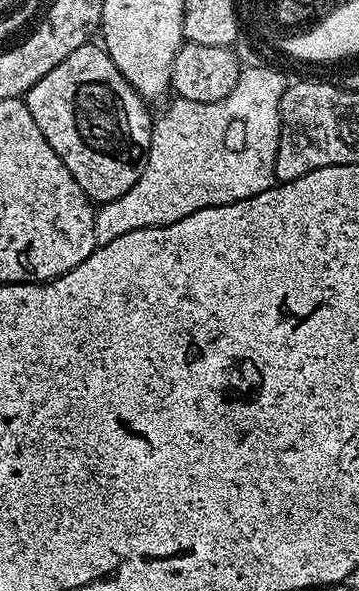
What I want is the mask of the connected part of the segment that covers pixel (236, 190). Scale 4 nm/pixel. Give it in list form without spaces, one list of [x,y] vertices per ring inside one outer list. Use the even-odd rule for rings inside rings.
[[[246,65],[234,90],[221,100],[195,103],[194,100],[174,97],[174,102],[161,115],[156,115],[149,155],[141,167],[139,180],[135,180],[133,187],[123,192],[123,196],[96,207],[95,240],[98,246],[111,244],[111,240],[119,240],[119,236],[139,228],[175,224],[175,220],[183,220],[183,216],[191,216],[191,212],[247,200],[271,189],[277,182],[275,152],[279,152],[281,101],[286,85],[287,78],[271,67]]]

